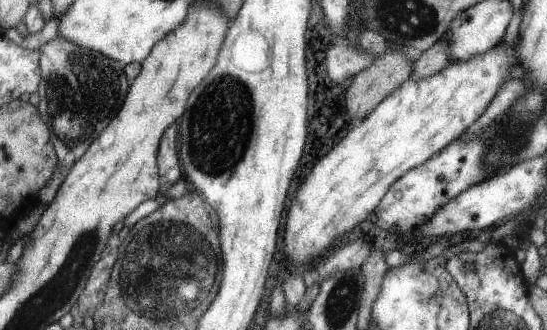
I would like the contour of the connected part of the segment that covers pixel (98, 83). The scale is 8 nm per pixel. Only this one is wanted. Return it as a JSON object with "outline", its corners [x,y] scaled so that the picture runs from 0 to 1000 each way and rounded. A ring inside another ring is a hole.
{"outline":[[[102,109],[93,127],[73,139],[69,155],[75,161],[75,239],[68,276],[71,288],[69,336],[75,361],[90,388],[99,464],[104,473],[104,503],[97,512],[97,527],[69,582],[71,609],[88,621],[132,497],[146,482],[152,458],[179,415],[197,367],[212,355],[239,242],[223,224],[219,188],[192,176],[185,161],[117,124]]]}

